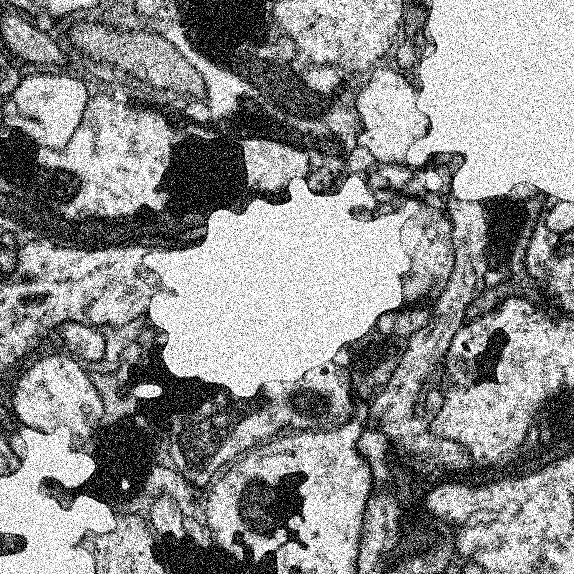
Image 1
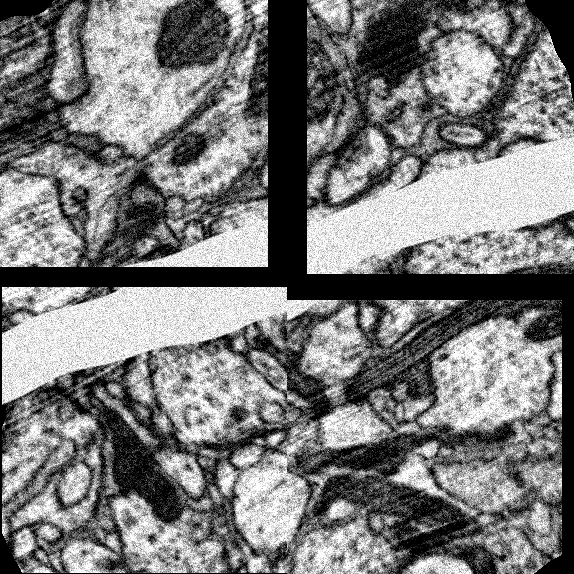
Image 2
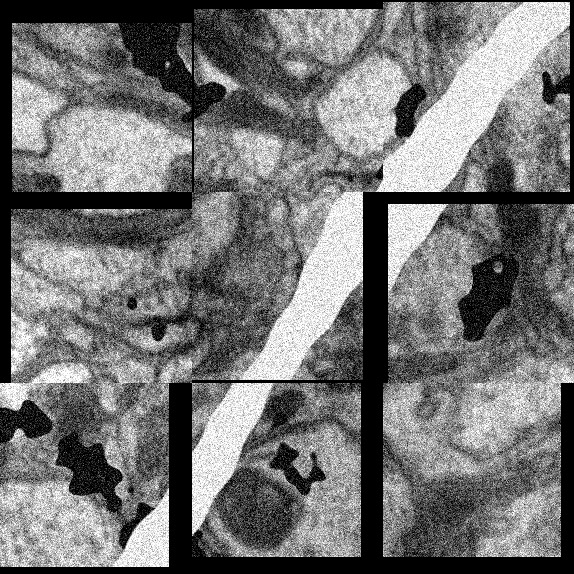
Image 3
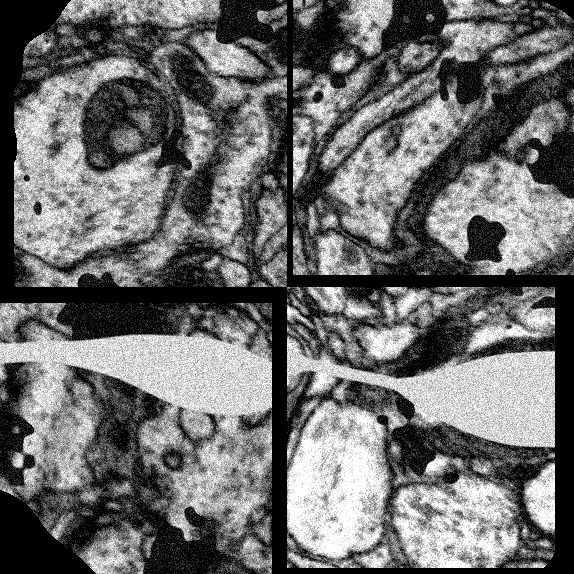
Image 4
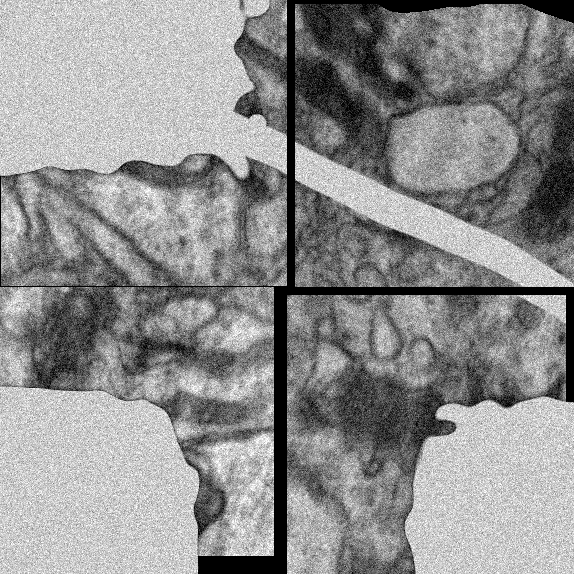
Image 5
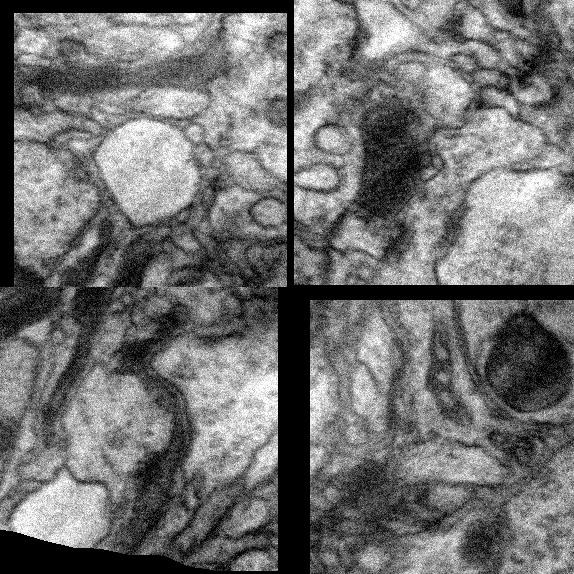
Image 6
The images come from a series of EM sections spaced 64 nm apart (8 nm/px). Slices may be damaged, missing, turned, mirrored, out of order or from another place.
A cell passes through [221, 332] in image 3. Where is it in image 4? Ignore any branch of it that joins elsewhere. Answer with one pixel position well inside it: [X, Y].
[271, 212]

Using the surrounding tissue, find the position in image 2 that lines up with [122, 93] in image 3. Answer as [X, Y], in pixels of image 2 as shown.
[505, 443]

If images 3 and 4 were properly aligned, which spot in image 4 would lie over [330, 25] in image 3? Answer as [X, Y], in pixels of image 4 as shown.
[438, 520]

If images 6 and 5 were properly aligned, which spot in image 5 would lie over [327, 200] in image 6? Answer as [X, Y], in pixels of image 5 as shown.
[363, 342]

